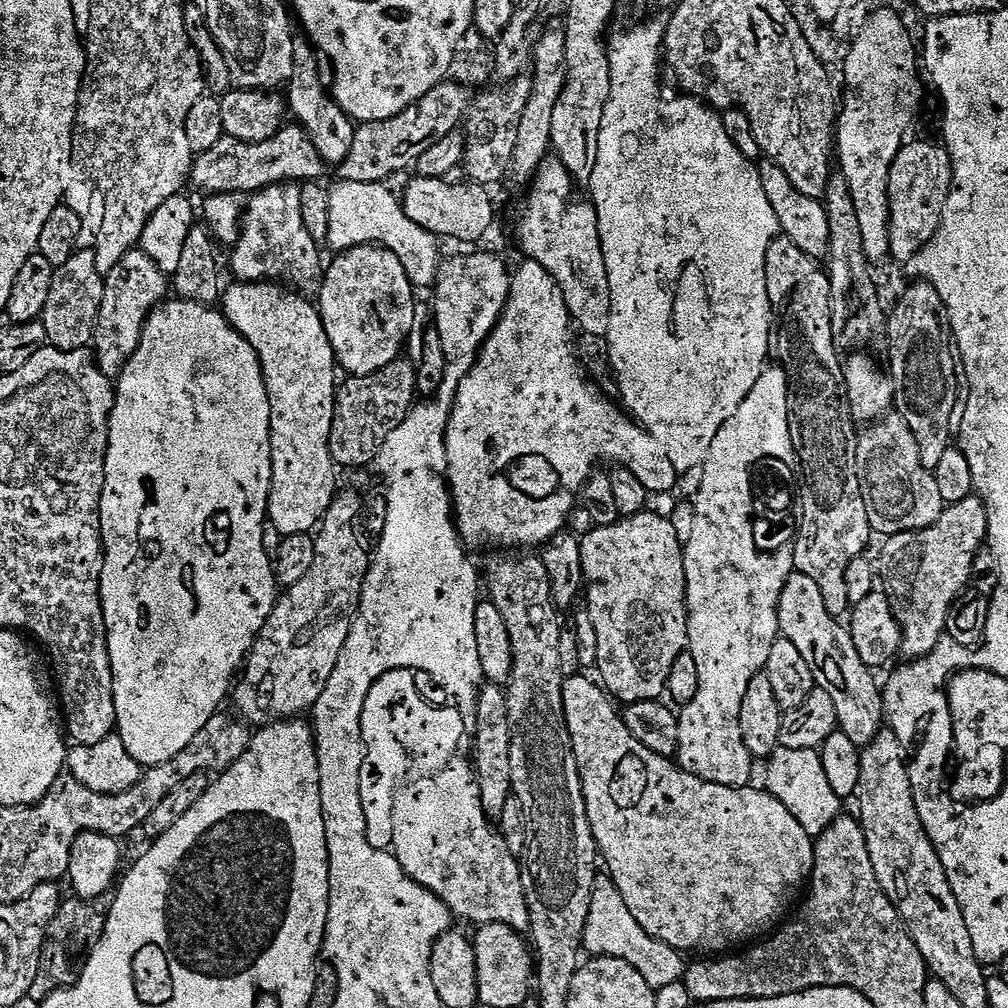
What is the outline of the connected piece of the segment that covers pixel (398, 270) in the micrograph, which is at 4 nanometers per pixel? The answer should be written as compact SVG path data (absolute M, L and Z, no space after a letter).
M379 244L350 248L335 259L323 273L318 307L336 363L351 377L376 373L401 355L402 344L411 337L415 289L402 262Z

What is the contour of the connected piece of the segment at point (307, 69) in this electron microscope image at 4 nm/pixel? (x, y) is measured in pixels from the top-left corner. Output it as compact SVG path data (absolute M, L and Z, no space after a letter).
M296 37L294 44L294 70L291 72L291 78L287 81L286 89L288 88L288 94L286 93L286 102L289 111L294 112L293 116L300 124L300 126L307 132L309 140L312 145L315 146L315 150L321 161L326 160L333 166L342 164L352 146L353 138L356 132L356 126L352 118L345 115L344 111L336 104L335 100L329 94L327 87L322 86L322 80L320 78L320 58L317 49L313 46L312 42L307 37Z

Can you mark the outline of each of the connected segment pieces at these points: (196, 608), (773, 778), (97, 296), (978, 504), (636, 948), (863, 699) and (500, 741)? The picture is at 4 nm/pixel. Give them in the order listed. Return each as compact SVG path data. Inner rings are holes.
M179 298L165 299L150 313L147 322L144 323L142 338L138 342L138 350L134 350L132 357L124 363L124 371L120 373L118 379L115 381L114 387L116 390L116 401L112 407L110 422L108 423L108 453L106 454L106 470L104 471L104 489L102 490L102 498L100 499L100 538L104 554L104 565L100 571L100 605L104 611L104 625L108 631L108 653L110 654L110 662L112 663L116 732L122 738L126 750L130 750L130 754L140 765L155 766L157 764L170 762L175 756L182 754L182 750L186 750L186 746L190 746L190 742L194 742L194 734L198 734L198 730L202 730L202 726L206 726L206 722L210 722L210 718L221 711L220 703L222 703L227 696L229 699L230 689L233 687L238 673L243 669L249 652L252 651L252 644L256 640L256 635L262 630L262 626L266 626L266 622L270 618L270 614L274 610L278 599L278 585L276 583L274 560L270 555L270 548L268 552L267 546L264 545L264 524L266 528L266 521L268 520L268 495L272 492L270 402L266 394L264 375L260 369L259 356L257 356L256 351L250 346L250 342L246 342L246 338L236 332L231 322L224 317L223 311L206 304L199 304L197 300L182 300Z
M777 747L771 756L767 757L768 784L766 791L771 796L778 798L794 818L798 818L798 826L806 830L806 834L813 838L826 831L836 817L841 815L842 798L834 794L830 782L826 779L826 770L822 770L822 758L817 749L790 750Z
M78 250L56 269L52 279L50 298L46 298L46 310L42 317L48 344L63 352L88 348L96 335L103 293L104 276L98 270L95 255L88 250Z
M971 494L964 501L947 505L943 514L938 518L938 526L934 526L934 530L936 528L940 528L940 532L931 532L929 528L928 534L920 534L920 536L918 536L918 530L912 532L914 533L914 542L922 544L924 556L926 556L924 562L922 562L924 568L922 568L922 574L920 574L920 578L926 580L926 582L922 582L922 586L918 586L918 588L922 588L922 592L926 590L928 602L930 600L946 600L944 606L949 611L953 601L969 587L968 579L972 576L972 567L976 564L976 555L980 552L980 544L982 548L982 545L988 539L988 511L984 509L983 500L975 494Z
M608 878L597 879L592 888L592 905L586 918L582 948L592 958L609 956L630 962L630 966L634 966L634 970L646 978L653 990L670 986L670 982L681 982L684 978L685 957L638 926L634 914L630 914L630 906L626 906L622 894L618 894L618 886L614 886Z
M801 572L789 576L778 602L778 622L780 636L794 642L794 646L798 646L798 654L811 664L815 687L830 694L839 731L844 732L846 738L850 738L850 742L861 750L874 742L886 720L886 700L881 685L880 688L876 685L873 669L866 667L862 658L858 658L851 631L845 625L843 628L841 621L830 614L814 578Z
M496 682L481 687L480 699L476 701L476 758L474 769L480 781L482 806L489 817L496 818L508 808L508 799L513 799L512 775L510 774L510 742L512 728L508 725L508 698Z

